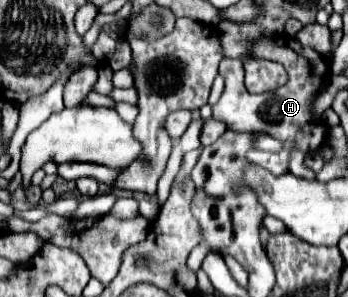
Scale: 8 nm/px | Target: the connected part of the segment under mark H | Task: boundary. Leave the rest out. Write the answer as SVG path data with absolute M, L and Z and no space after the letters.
M287 35L255 41L249 57L251 59L263 57L269 61L283 63L289 73L289 81L271 93L253 95L243 85L243 75L245 75L243 63L245 63L247 55L239 57L239 59L223 59L219 65L219 75L223 75L223 79L225 79L225 89L219 97L219 101L213 105L213 115L217 119L225 121L231 131L261 131L261 133L267 133L275 139L281 139L285 143L285 149L281 153L269 155L263 151L253 151L251 163L265 167L273 175L283 175L289 171L291 147L297 147L303 153L311 153L311 151L317 151L325 143L327 127L321 123L311 123L313 121L311 103L313 103L315 95L319 93L319 89L325 85L329 69L327 69L325 59L317 51L311 51L307 47L299 47L299 41L293 37L287 37Z

